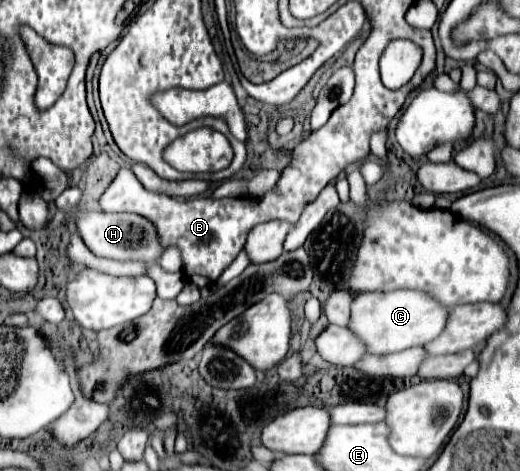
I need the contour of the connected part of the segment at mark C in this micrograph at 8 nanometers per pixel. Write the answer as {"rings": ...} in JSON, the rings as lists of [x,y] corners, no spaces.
{"rings":[[[392,290],[392,292],[364,292],[354,298],[350,330],[360,336],[370,354],[392,354],[412,346],[426,346],[446,326],[448,310],[430,294],[420,290]]]}

